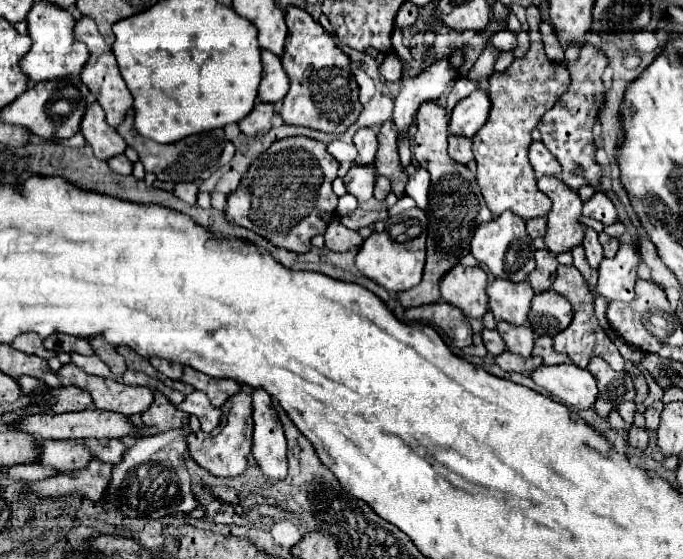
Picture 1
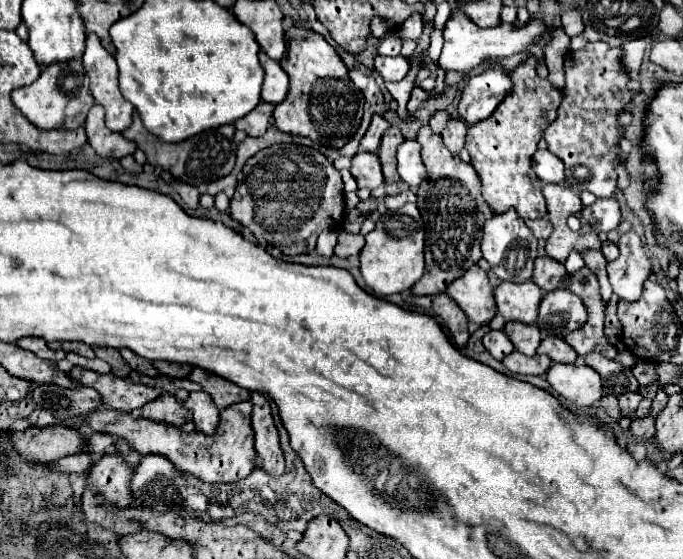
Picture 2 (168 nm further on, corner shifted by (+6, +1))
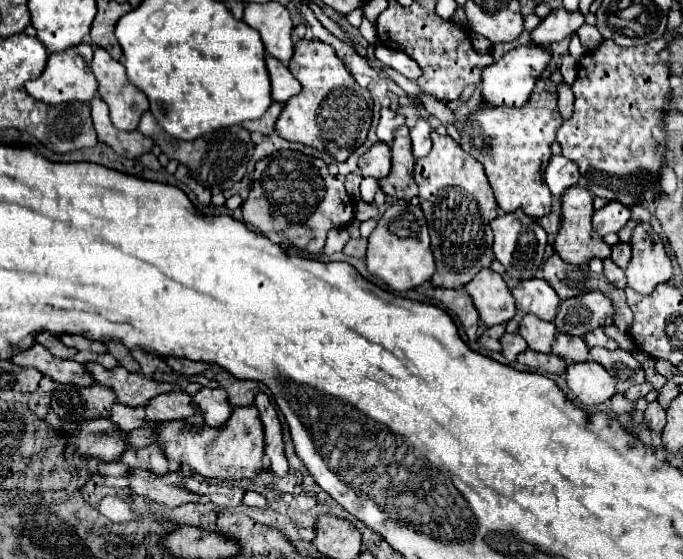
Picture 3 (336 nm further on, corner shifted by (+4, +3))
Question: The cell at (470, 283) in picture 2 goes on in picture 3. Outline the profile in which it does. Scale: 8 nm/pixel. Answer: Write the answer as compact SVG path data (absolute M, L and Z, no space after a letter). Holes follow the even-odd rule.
M479 271L463 289L473 299L475 309L479 311L479 319L487 327L507 323L515 315L515 301L503 277L495 271Z

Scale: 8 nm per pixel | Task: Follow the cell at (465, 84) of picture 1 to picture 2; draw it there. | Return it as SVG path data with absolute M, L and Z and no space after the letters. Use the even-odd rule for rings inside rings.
M437 111L437 113L431 117L429 127L431 127L435 133L439 133L439 131L443 131L443 127L447 125L447 121L449 121L449 115L447 115L445 111Z

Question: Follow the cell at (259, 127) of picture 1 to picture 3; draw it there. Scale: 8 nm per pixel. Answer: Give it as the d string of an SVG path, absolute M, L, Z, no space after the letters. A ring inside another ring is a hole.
M271 103L271 107L263 113L261 119L257 119L257 121L243 121L243 127L247 131L259 131L263 135L269 135L275 129L275 121L277 121L281 109L283 109L283 103Z

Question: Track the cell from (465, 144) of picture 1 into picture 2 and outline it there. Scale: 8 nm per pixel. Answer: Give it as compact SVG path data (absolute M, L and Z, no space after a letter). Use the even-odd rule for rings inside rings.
M453 117L449 119L449 123L441 131L443 143L447 145L449 151L459 153L463 149L463 145L465 145L465 131L467 131L467 125L461 119L453 119Z

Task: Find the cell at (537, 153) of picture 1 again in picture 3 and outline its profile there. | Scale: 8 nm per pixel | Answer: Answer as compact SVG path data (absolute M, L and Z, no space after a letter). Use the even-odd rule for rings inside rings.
M553 155L549 159L549 165L545 169L545 183L555 197L555 207L559 203L559 197L563 195L563 191L567 187L575 185L577 179L579 179L579 169L571 159L567 159L563 155Z

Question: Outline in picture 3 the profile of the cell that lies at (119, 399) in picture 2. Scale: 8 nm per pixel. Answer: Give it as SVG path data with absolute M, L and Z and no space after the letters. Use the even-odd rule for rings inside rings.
M123 367L103 369L103 385L111 387L117 395L117 401L127 407L143 407L149 399L157 397L159 393L173 391L175 385L157 383L153 379L145 379L137 373L129 373Z

